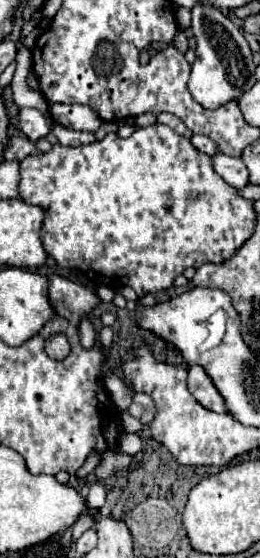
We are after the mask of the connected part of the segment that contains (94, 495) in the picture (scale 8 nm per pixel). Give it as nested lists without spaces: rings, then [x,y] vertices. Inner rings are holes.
[[[95,482],[91,488],[89,488],[89,496],[87,496],[87,506],[89,508],[93,508],[93,510],[99,510],[103,504],[105,504],[105,494],[107,494],[107,490],[105,490],[105,486],[103,486],[103,482]]]

